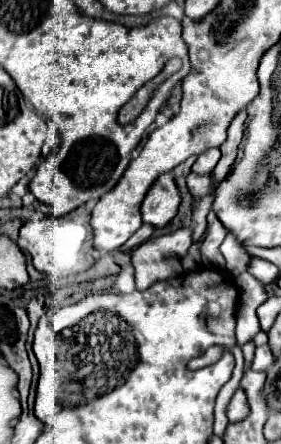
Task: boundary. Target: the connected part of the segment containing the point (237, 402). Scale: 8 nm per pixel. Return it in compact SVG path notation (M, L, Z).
M238 389L238 391L234 393L234 397L232 397L230 405L228 405L228 419L230 419L230 423L238 423L238 421L246 419L246 417L248 417L248 413L250 413L248 399L246 399L244 391L242 391L242 389Z

